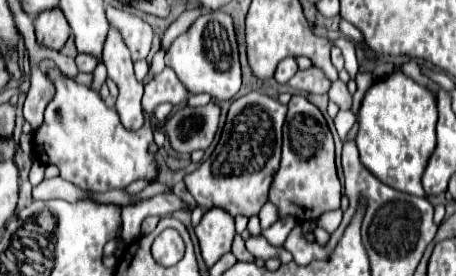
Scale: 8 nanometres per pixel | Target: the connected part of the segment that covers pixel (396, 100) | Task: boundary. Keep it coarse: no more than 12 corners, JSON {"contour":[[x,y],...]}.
{"contour":[[404,73],[374,81],[356,143],[382,183],[426,197],[436,95]]}

